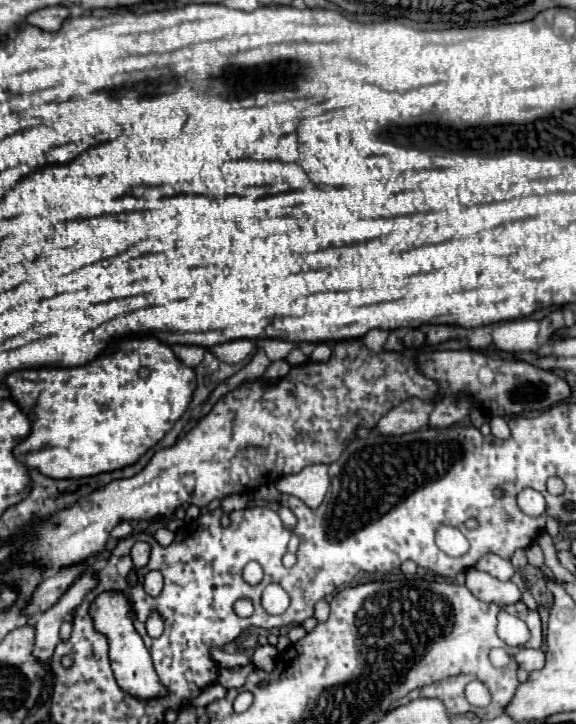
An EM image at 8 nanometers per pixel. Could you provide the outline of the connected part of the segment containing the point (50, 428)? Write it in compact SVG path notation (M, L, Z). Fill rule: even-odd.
M128 336L116 342L114 352L100 354L84 366L14 370L6 376L4 384L32 424L30 434L14 448L14 458L26 468L40 470L48 478L84 478L130 466L160 442L186 412L196 388L196 374L154 336ZM140 368L148 370L146 378L138 376Z

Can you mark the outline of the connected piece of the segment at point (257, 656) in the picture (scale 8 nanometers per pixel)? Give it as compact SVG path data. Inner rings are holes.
M270 644L258 646L258 648L254 650L254 654L252 654L252 662L254 662L258 668L262 668L262 670L268 672L268 670L274 670L276 654L278 654L278 650L276 650L274 646L270 646Z

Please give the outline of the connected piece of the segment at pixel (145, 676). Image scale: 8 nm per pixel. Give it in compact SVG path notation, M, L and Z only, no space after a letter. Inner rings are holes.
M100 594L96 602L92 604L92 618L96 624L96 630L108 636L110 642L110 662L114 676L122 690L136 698L154 698L164 696L164 686L160 686L160 680L156 678L154 666L150 662L150 654L142 642L142 638L136 634L132 626L132 608L128 606L128 600L122 594Z

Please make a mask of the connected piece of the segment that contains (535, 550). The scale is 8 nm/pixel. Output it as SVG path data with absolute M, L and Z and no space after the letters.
M532 542L532 544L526 548L526 556L528 556L528 562L530 562L532 566L536 566L536 568L542 570L546 576L550 576L550 570L548 570L548 566L544 564L544 552L542 552L542 548L540 548L536 542Z

